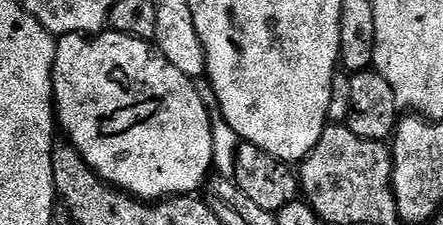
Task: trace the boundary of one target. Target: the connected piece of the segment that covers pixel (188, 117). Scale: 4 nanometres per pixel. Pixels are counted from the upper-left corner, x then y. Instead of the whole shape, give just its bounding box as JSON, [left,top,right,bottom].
[53,31,213,203]

